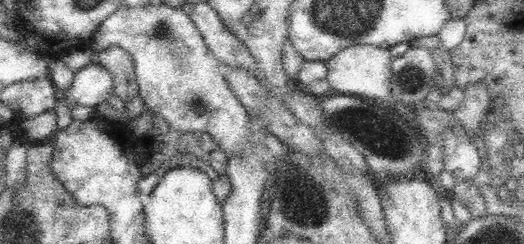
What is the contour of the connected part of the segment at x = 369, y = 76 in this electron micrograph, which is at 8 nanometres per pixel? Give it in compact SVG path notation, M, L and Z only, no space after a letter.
M370 44L349 45L325 61L327 67L325 78L331 89L336 89L340 93L352 93L352 95L372 97L372 99L380 99L380 101L392 101L389 84L392 58L389 49Z

